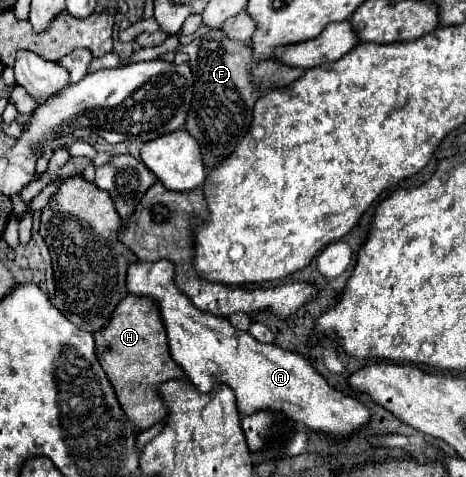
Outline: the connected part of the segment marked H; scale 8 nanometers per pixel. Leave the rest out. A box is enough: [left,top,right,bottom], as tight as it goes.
[94,295,186,429]

